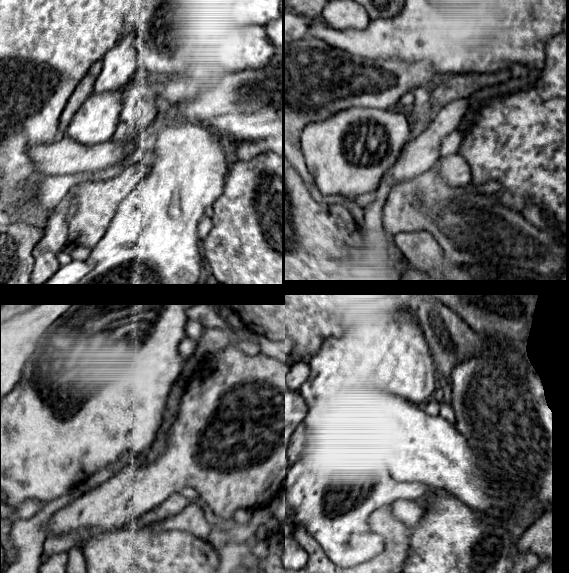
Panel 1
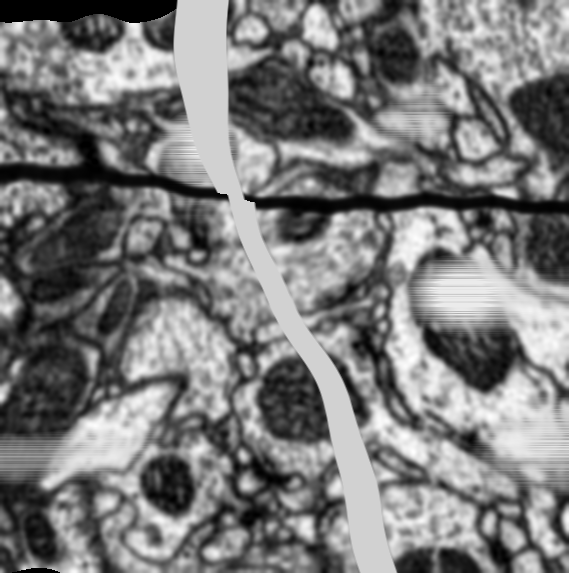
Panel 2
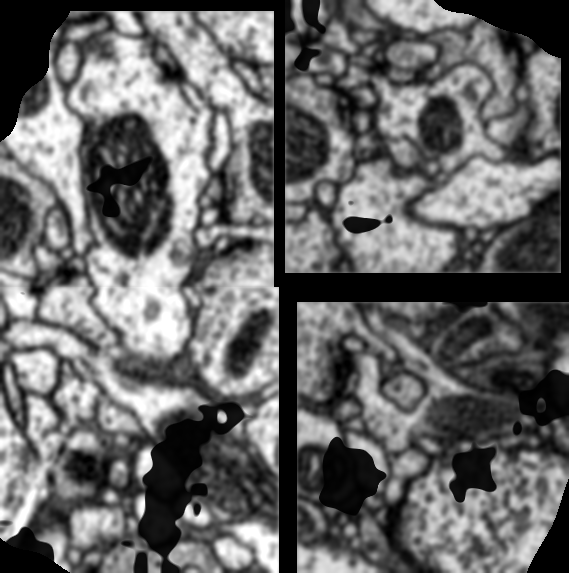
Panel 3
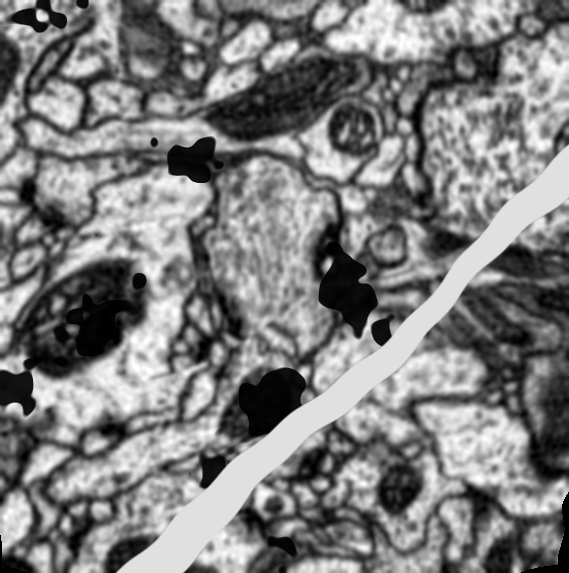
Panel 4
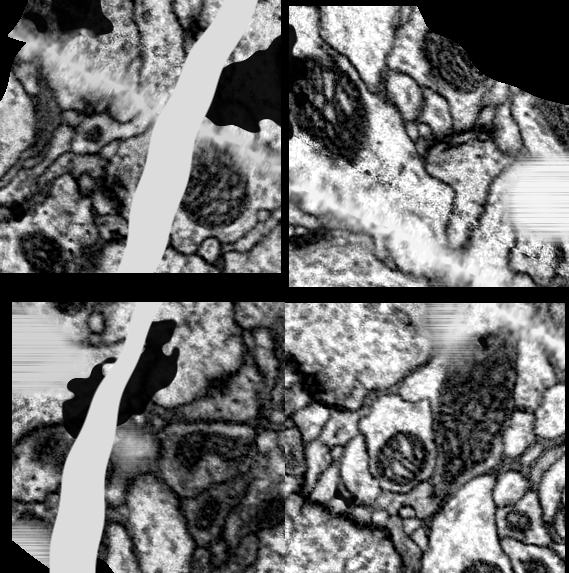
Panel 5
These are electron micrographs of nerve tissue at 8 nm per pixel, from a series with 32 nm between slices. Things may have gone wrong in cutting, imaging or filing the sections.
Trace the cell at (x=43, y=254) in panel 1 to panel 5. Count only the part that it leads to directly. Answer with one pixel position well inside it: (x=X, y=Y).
(x=404, y=92)

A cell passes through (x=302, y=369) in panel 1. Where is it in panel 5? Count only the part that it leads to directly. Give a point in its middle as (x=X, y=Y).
(x=208, y=249)

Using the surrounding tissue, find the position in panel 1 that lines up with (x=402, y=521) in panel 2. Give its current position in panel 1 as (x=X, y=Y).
(x=167, y=566)

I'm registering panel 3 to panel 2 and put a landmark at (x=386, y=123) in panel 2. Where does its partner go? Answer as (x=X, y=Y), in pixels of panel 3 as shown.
(x=125, y=417)

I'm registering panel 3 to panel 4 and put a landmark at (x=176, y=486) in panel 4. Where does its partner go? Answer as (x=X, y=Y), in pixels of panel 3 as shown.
(x=250, y=51)

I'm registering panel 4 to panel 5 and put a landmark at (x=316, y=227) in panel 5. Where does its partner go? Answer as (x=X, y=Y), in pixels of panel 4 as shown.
(x=218, y=306)

